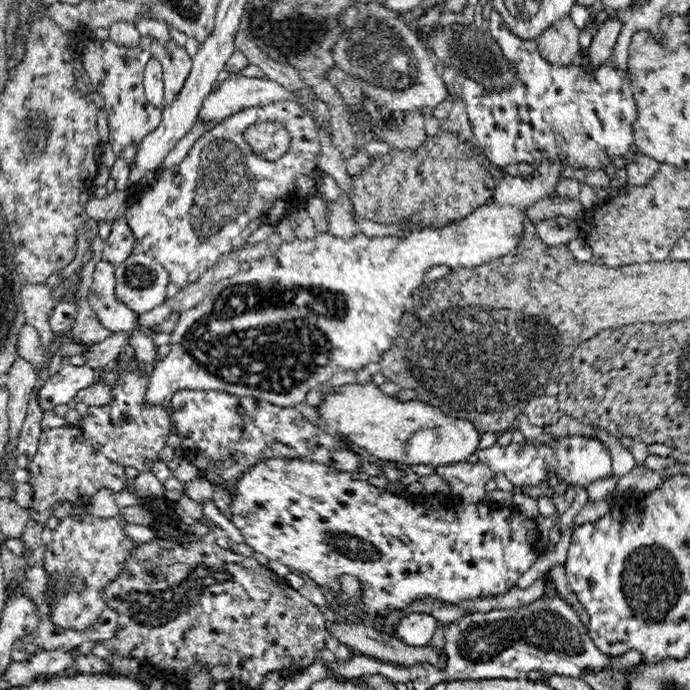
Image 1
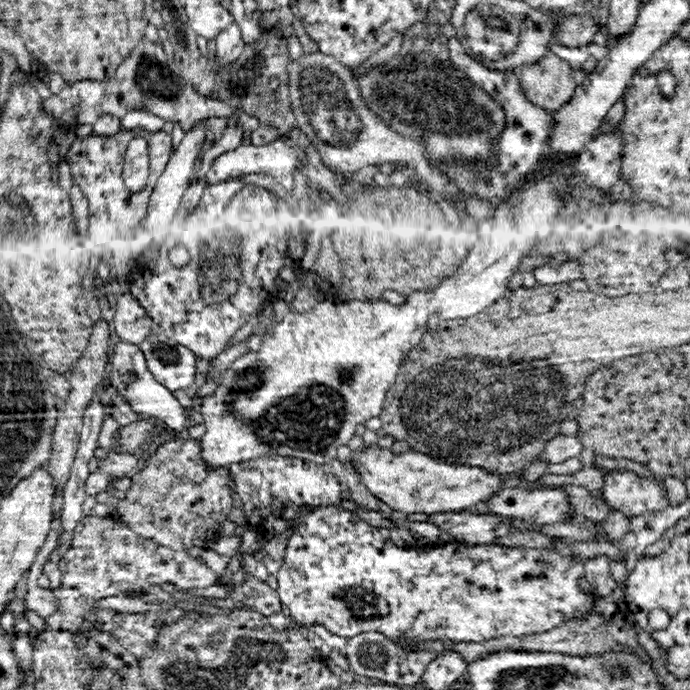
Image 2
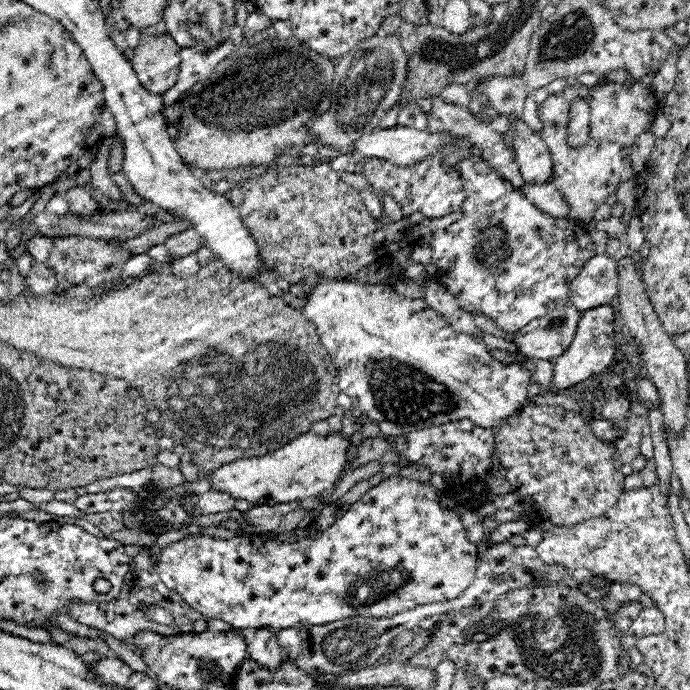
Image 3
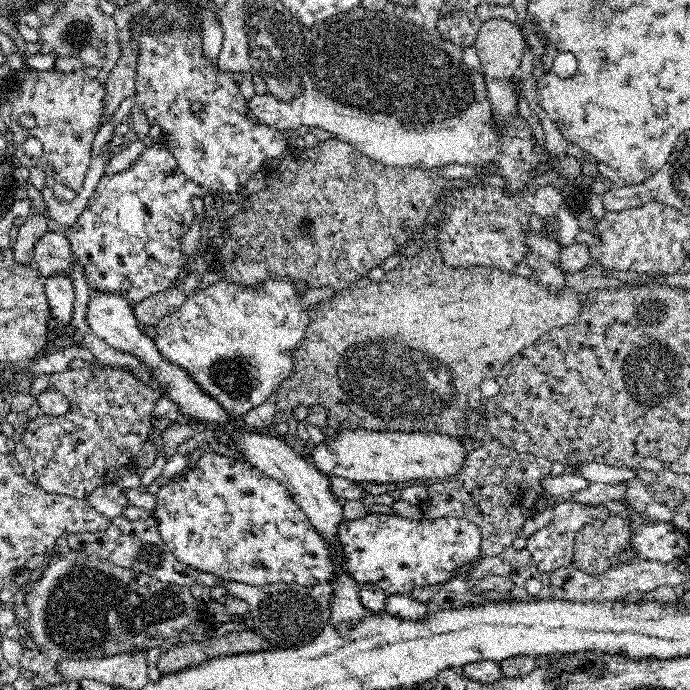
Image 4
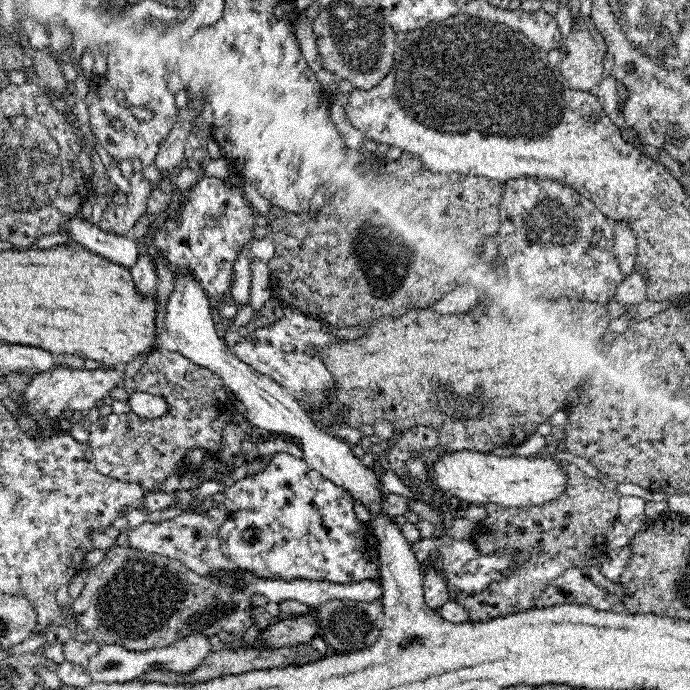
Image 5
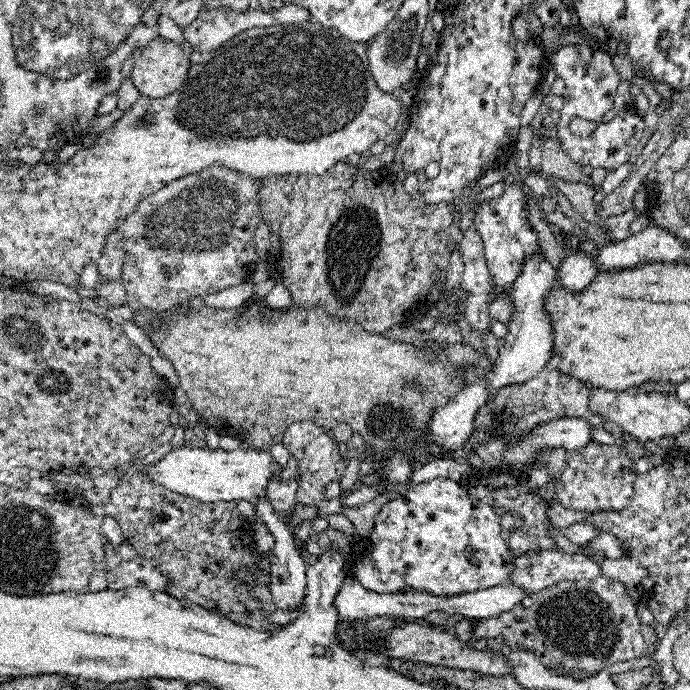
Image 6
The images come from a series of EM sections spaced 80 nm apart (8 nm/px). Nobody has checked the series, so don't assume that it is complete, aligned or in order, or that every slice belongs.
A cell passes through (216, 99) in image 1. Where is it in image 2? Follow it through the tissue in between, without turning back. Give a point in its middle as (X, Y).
(281, 160)

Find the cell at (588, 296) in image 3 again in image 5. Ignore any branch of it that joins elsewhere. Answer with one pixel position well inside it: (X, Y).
(123, 249)

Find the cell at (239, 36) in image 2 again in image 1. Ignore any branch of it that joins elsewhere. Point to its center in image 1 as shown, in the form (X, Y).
(211, 57)

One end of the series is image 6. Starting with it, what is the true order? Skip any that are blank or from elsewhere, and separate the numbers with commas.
6, 5, 4, 3, 2, 1

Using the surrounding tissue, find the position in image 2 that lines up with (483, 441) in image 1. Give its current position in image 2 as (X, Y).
(490, 485)

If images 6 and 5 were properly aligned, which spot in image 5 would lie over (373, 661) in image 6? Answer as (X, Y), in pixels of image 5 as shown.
(347, 647)

